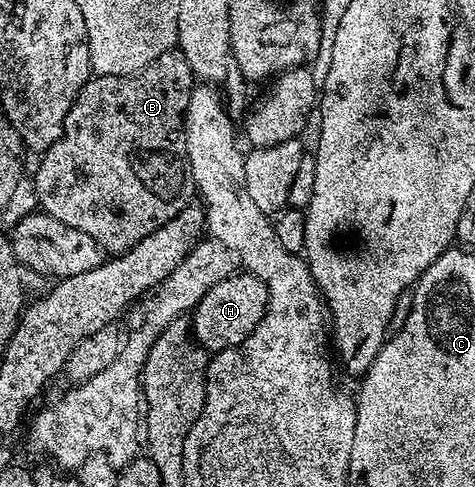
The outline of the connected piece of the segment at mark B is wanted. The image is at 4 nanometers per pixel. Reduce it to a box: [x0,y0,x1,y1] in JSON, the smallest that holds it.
[31,53,195,253]

